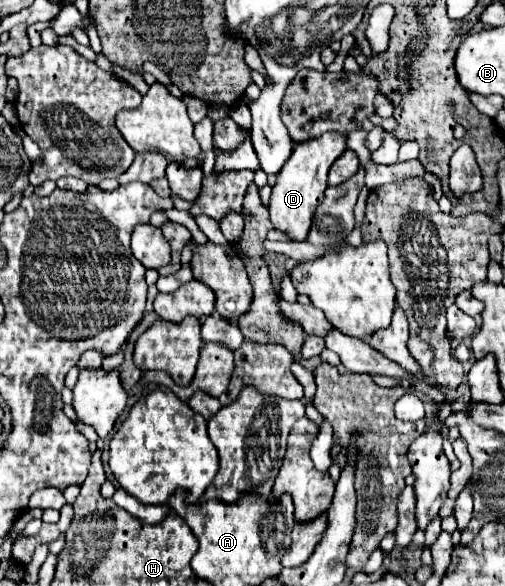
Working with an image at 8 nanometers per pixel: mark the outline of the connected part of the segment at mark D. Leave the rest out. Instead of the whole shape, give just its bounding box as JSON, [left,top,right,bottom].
[270,132,348,242]

